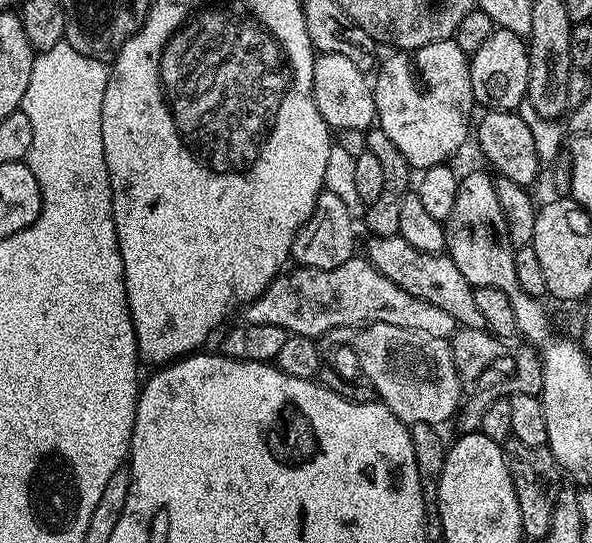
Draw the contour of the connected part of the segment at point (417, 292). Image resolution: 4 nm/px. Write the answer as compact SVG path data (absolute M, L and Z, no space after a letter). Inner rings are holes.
M399 234L389 237L376 235L368 240L365 258L385 277L389 277L393 285L405 289L405 293L413 293L413 297L429 305L437 305L437 309L445 309L445 313L449 313L449 317L453 317L459 327L484 329L481 312L477 310L475 288L469 281L465 281L465 273L457 269L450 255L421 253L421 249L413 249L413 245L409 245L409 241L405 241Z

